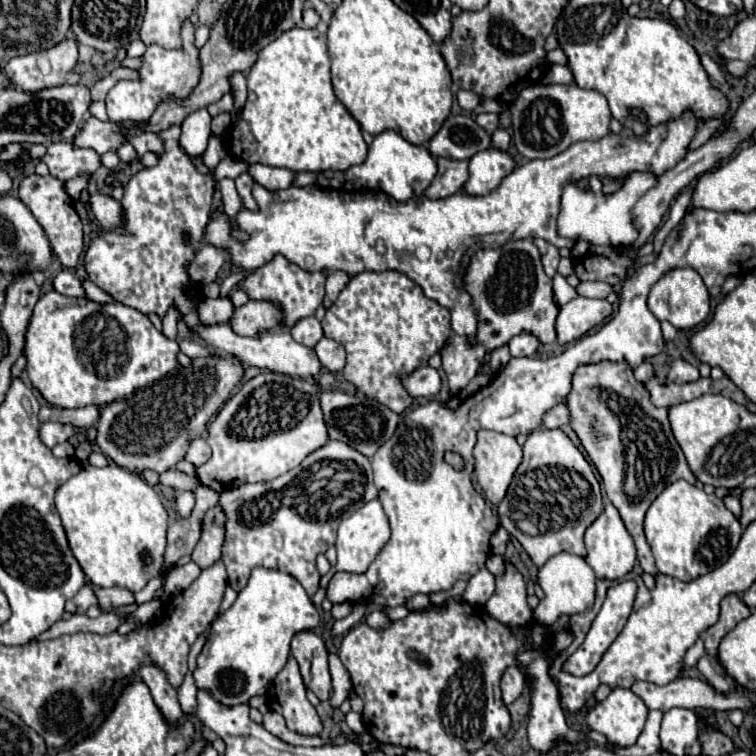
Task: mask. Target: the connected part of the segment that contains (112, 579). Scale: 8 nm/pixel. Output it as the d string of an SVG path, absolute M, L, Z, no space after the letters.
M116 464L104 468L84 466L76 476L68 478L56 492L56 510L62 518L64 532L70 542L70 550L84 570L90 584L98 588L128 588L132 592L142 590L150 578L154 578L164 560L168 512L162 506L158 494L138 474L128 472Z

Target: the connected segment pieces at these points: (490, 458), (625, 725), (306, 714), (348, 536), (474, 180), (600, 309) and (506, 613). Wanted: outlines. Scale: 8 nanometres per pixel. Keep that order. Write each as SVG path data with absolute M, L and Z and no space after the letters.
M480 432L474 448L476 478L484 496L492 504L500 504L510 480L522 462L522 446L516 438L498 432Z
M614 688L610 696L586 710L590 730L602 732L610 742L630 746L640 736L648 708L632 690Z
M288 658L288 664L274 678L274 694L268 696L270 708L286 718L290 730L308 736L322 732L322 722L306 698L306 686L294 658Z
M370 500L368 504L364 504L360 510L356 510L352 516L344 518L340 522L338 528L338 540L336 540L336 550L338 550L338 562L336 566L332 566L332 570L322 576L322 586L326 588L328 582L332 580L332 576L336 572L350 572L350 574L364 574L368 570L368 566L372 564L372 560L376 558L376 554L382 550L382 546L388 542L390 538L390 524L388 524L388 516L382 510L382 504L378 500Z
M496 148L482 150L470 158L470 178L464 186L464 192L472 196L490 194L514 168L516 160L508 152Z
M576 296L560 308L556 320L556 334L560 344L570 344L582 338L590 328L602 324L612 314L612 304L608 300L592 300Z
M508 562L504 574L496 576L496 590L486 602L486 610L506 626L526 626L532 620L532 608L526 598L526 582L522 574Z

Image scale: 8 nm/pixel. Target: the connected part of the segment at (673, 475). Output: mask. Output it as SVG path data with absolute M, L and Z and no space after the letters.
M622 362L580 366L574 372L572 392L566 406L572 412L574 432L578 434L582 446L586 448L596 470L600 472L606 494L610 502L618 508L636 544L642 570L656 576L658 568L644 536L644 514L654 502L654 498L666 488L666 482L676 482L680 478L690 484L696 482L684 452L672 434L668 410L656 408L650 402L646 388L634 378L630 366Z

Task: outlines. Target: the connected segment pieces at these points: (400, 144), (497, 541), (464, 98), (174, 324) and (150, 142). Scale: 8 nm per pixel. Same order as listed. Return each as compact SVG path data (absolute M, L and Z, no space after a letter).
M386 130L374 136L368 158L360 166L348 168L348 172L320 172L316 184L332 190L382 190L398 202L406 202L410 198L418 198L432 184L436 176L436 162L428 150L422 146L414 146L398 136L394 130Z
M498 528L490 538L490 546L493 554L504 555L507 544L510 540L510 534L504 528Z
M460 90L458 92L458 102L464 110L474 110L478 106L478 96L474 96L474 92L468 92L468 90Z
M170 310L164 320L162 320L162 332L166 338L170 340L178 340L178 312L176 310Z
M126 128L120 130L120 134L136 148L137 160L140 161L142 156L150 150L150 152L164 152L162 148L162 140L154 134L154 132L140 132L140 134L130 134Z

